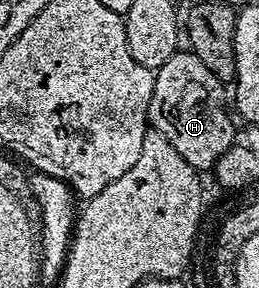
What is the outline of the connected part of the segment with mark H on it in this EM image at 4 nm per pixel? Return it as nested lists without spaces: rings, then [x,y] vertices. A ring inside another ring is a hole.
[[[190,51],[175,52],[165,59],[160,69],[154,70],[154,74],[153,95],[147,112],[150,128],[165,135],[189,167],[196,171],[214,170],[217,159],[221,159],[221,155],[225,155],[237,141],[235,125],[227,110],[224,82],[219,81],[217,75],[213,75],[213,71]]]

